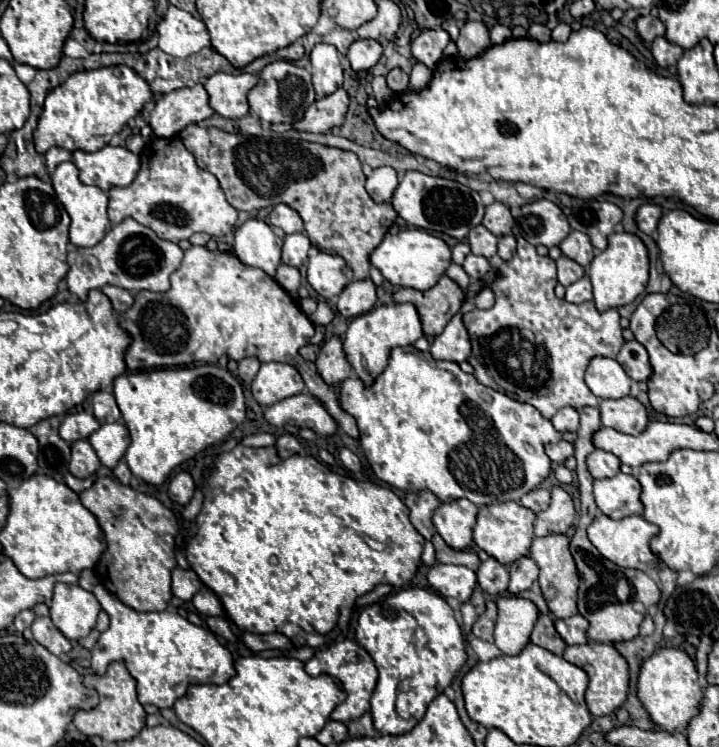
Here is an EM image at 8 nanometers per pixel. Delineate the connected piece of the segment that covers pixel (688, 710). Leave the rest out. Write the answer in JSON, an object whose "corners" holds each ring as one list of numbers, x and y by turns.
{"corners":[[666,647,648,657,640,667,638,697,656,725,668,731,674,729,684,731,690,719,694,719,700,713,700,703,702,703,702,687,698,681,698,671,688,653,682,649]]}

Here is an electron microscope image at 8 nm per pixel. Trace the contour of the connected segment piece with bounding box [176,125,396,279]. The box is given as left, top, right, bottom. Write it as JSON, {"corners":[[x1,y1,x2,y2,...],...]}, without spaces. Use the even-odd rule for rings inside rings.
{"corners":[[188,125,176,137,196,157,198,167,218,179,226,201,234,209,252,211,278,203,290,205,302,217,304,231,316,249,344,257,356,279,368,277,370,255,394,223,396,211,392,205,378,207,366,193,366,175,354,153,308,141,230,135,222,129,200,125],[212,145,220,151,214,153]]}

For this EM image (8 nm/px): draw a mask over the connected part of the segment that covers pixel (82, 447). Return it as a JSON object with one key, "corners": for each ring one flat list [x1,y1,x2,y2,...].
{"corners":[[80,439,72,443,72,459,70,459,70,473,74,477,90,477,100,467,100,461,88,443,88,439]]}

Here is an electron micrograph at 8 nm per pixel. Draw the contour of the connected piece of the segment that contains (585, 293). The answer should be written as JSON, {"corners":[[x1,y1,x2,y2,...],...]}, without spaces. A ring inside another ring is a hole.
{"corners":[[584,275,580,281,576,281,570,287,566,287,566,297,564,299,568,303,584,303,584,301,590,301,592,299,590,279]]}

